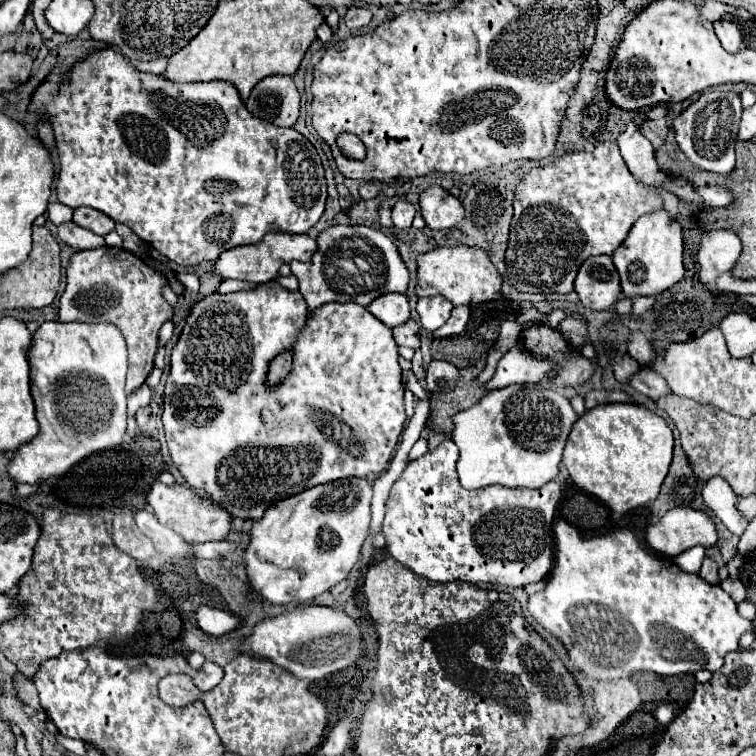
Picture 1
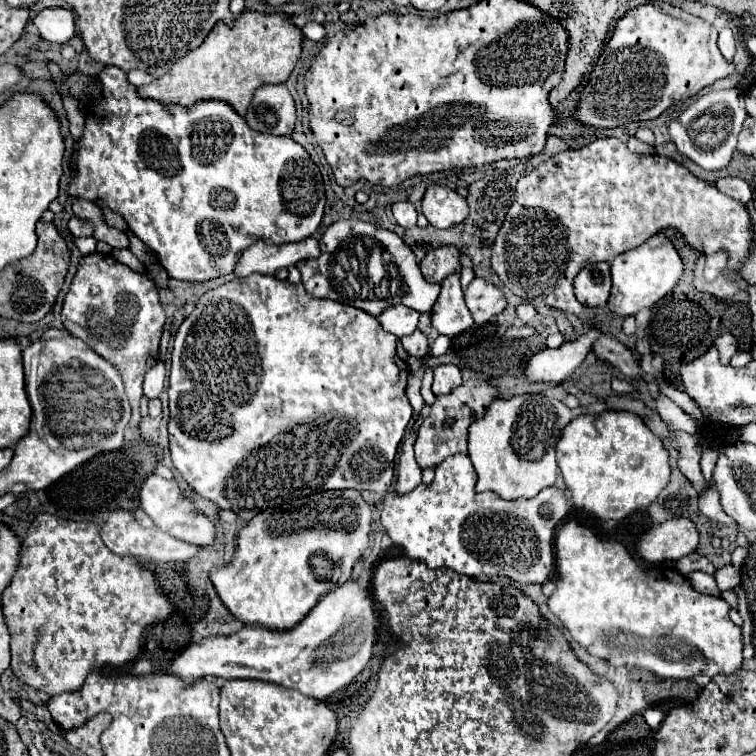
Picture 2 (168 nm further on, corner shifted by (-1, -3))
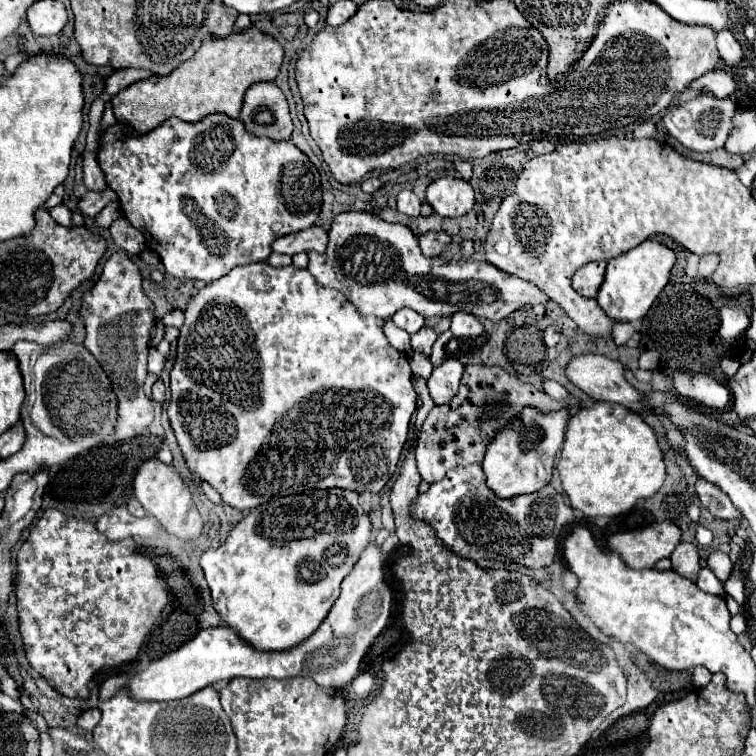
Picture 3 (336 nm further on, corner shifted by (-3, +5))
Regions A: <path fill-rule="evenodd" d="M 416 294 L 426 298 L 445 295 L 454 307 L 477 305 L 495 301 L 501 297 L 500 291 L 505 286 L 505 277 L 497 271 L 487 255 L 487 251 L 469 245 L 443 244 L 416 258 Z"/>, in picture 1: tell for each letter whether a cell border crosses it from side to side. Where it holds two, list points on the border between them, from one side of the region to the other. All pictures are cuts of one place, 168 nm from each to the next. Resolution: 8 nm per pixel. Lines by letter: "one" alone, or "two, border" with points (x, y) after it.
A: one

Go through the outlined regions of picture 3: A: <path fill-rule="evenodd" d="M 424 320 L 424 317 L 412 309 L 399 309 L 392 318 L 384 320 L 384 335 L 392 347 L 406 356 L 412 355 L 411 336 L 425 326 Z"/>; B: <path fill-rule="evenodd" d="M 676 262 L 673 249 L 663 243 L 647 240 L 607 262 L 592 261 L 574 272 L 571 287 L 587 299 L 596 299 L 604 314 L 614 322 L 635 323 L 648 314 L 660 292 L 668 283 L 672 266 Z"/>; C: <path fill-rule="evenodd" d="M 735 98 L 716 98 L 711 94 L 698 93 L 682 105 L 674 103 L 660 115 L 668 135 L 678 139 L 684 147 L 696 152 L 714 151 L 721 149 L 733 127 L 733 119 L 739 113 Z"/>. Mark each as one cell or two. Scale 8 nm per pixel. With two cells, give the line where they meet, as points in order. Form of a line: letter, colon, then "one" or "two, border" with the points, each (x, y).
A: two, border (391, 318), (398, 327), (411, 335)
B: two, border (607, 262), (603, 280), (597, 289), (595, 298)
C: one

